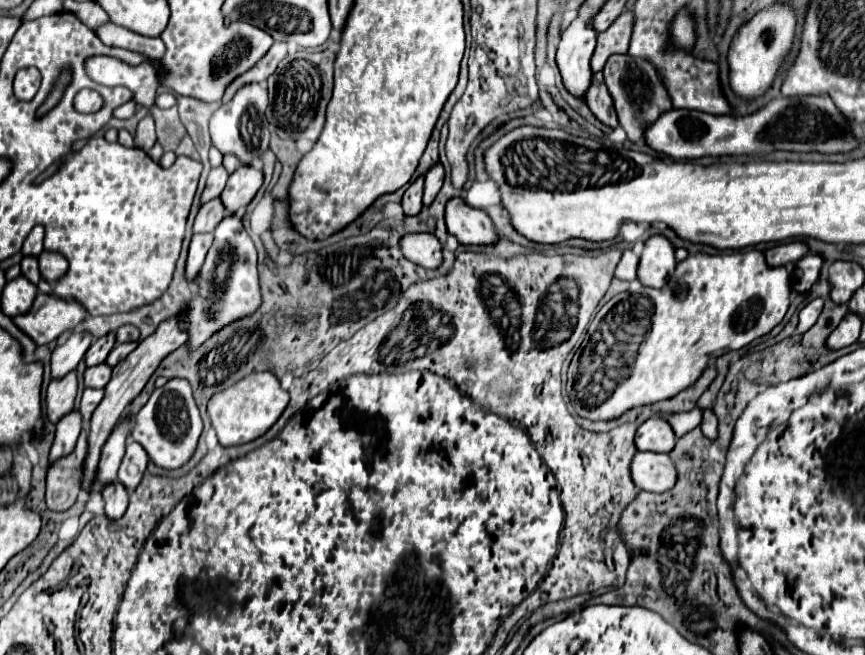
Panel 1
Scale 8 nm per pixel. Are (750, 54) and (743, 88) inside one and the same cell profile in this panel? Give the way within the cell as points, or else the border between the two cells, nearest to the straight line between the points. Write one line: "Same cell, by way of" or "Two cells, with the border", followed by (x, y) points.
Same cell, by way of (748, 73)

